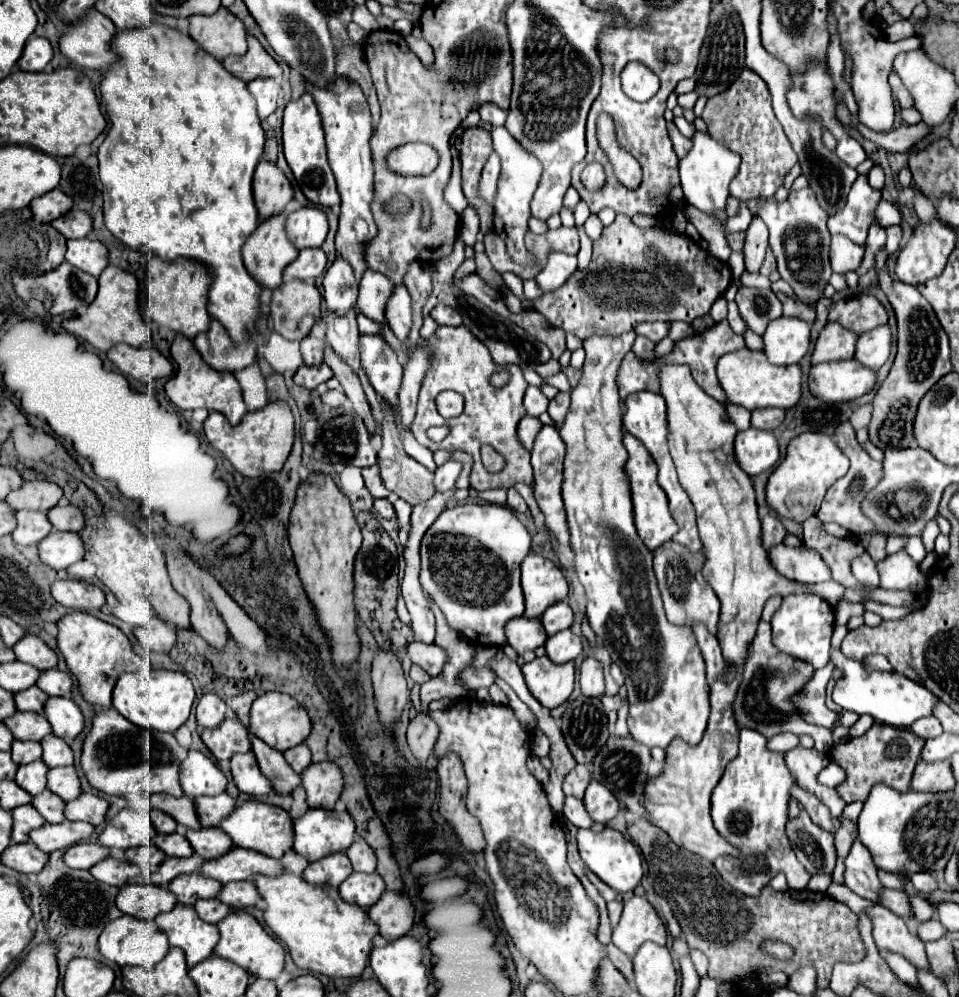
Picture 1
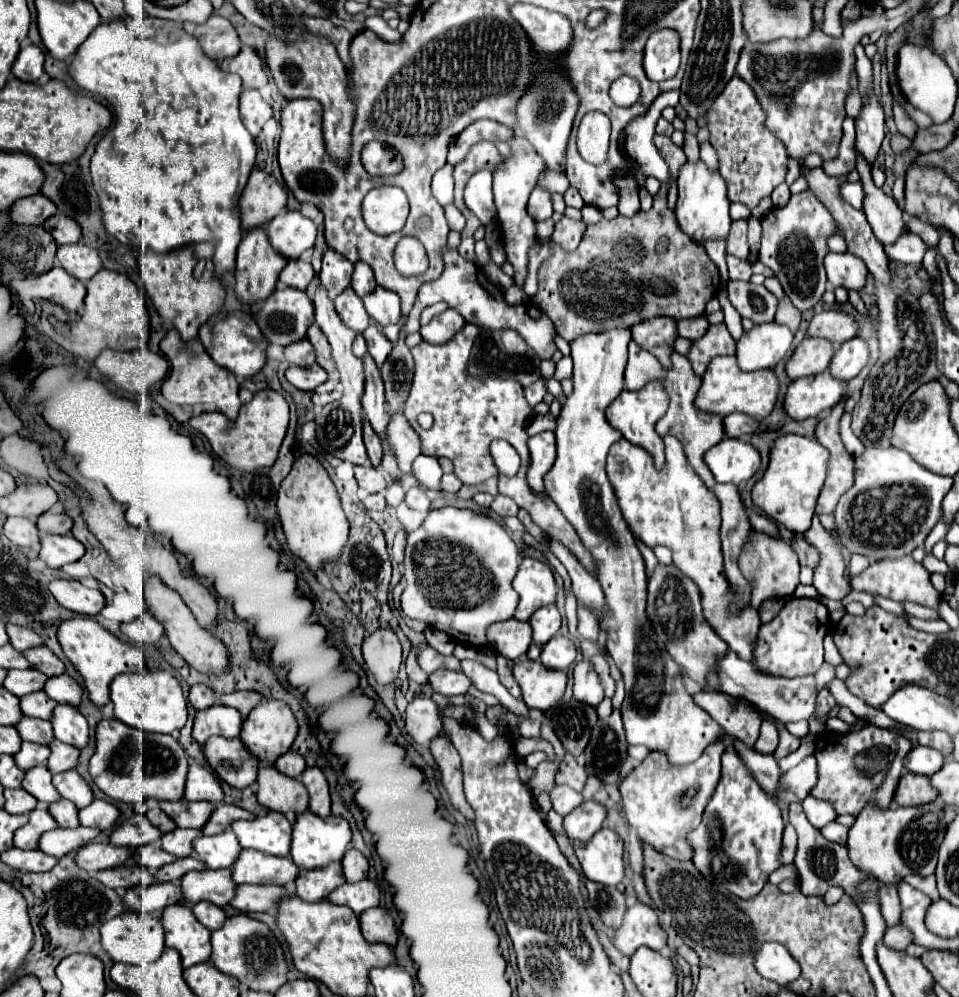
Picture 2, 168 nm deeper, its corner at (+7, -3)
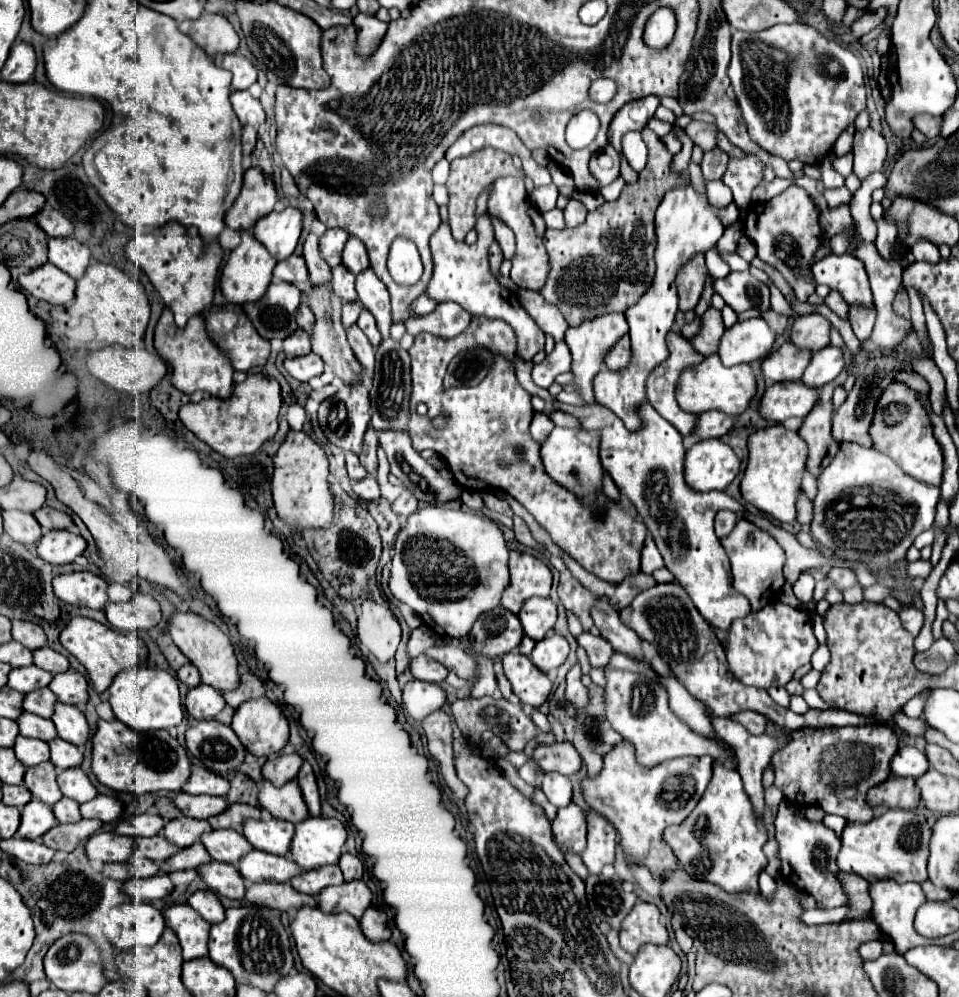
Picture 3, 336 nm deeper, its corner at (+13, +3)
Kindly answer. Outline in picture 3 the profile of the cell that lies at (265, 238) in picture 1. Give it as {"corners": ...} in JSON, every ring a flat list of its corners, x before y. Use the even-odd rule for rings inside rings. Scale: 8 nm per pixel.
{"corners":[[241,232,241,244,229,254,229,260,223,266,221,278,219,278,219,288,225,300,231,304,245,304,245,302,259,300,267,292,275,264,277,260,267,252,267,248,259,240,253,238,253,234]]}

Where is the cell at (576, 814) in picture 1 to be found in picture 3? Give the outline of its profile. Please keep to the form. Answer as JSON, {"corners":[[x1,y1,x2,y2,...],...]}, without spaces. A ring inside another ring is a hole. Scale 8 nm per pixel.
{"corners":[[545,774,543,778,543,792,549,798,549,802,557,808,567,806,571,802,571,782,563,774]]}

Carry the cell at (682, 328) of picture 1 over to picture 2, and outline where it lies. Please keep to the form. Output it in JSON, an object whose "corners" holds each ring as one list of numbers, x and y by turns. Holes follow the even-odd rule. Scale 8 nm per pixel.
{"corners":[[699,316,699,318,691,318,691,320,681,320,677,322,677,334,681,338,687,338,687,340,697,340,701,338,709,328,709,322,705,316]]}

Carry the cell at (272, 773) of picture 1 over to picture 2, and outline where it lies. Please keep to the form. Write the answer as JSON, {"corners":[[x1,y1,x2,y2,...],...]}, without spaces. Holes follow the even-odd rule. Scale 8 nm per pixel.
{"corners":[[261,764,257,776,257,800,269,810,277,810,283,814,293,810,295,814,299,814,307,810,309,794,297,778,281,774,275,766]]}

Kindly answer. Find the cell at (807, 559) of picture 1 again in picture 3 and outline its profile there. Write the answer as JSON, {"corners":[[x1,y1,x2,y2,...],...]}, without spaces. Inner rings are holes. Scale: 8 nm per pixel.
{"corners":[[741,518,733,528,733,532,721,540,721,544,731,560,733,586,739,594,743,594,751,602,751,608,761,610,765,604,775,602,785,584,785,578,783,578,785,552,779,546,779,542,767,532,763,532,761,528,757,528,753,522]]}

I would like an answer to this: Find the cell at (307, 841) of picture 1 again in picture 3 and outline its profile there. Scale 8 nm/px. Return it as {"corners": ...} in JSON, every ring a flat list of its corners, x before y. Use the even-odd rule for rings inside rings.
{"corners":[[309,816,295,826,291,858,303,868,313,870,327,864,337,864,347,840,345,826,337,818]]}

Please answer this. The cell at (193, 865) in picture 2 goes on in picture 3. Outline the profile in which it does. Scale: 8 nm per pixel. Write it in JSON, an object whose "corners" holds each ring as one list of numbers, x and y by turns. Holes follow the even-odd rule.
{"corners":[[195,842,193,846,183,848,175,856,165,860,161,864,161,872,169,874,169,872,177,872,177,870,191,870,191,868,199,868,207,862,211,862,211,856,207,854,205,846,201,842]]}

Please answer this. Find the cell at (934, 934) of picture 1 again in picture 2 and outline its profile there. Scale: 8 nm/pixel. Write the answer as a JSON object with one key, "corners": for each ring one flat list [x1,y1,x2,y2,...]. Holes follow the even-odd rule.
{"corners":[[893,926,893,928,887,928,885,936,883,936,883,942,893,948,893,950,905,950,909,944,911,944,911,932,905,928,905,926]]}

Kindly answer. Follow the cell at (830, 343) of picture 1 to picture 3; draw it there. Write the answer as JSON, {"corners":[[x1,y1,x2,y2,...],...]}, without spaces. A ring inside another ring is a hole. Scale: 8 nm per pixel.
{"corners":[[785,342,779,350,771,352,761,362,761,372,767,382,787,382,799,380,809,364,811,354,807,350,799,350,791,342]]}

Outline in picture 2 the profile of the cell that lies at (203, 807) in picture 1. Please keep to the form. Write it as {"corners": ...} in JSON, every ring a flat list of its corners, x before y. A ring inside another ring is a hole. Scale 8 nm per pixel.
{"corners":[[219,802,219,804,215,804,215,808,213,808,213,812,211,812,211,816,209,816,209,820,207,820,207,824,203,826,201,832,205,836,221,834,221,832,225,832,231,826,231,822,241,820,241,818,243,820,253,820,255,814,251,814,251,812,247,812,247,810,239,808,239,806]]}

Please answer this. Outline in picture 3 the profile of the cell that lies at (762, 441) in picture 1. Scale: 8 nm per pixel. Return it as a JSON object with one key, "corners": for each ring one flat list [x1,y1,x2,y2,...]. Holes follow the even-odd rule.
{"corners":[[701,440,695,442,683,462,683,474,689,488,695,492,725,490,727,484,737,476,741,458,723,440]]}

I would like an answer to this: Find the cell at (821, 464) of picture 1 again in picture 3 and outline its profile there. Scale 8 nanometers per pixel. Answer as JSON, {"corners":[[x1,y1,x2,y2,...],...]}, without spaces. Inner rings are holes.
{"corners":[[781,424,761,428,749,436,749,458,741,480,741,496,763,514,779,522,795,520,795,498,801,488,801,476,807,460,807,446,797,432,787,430]]}

